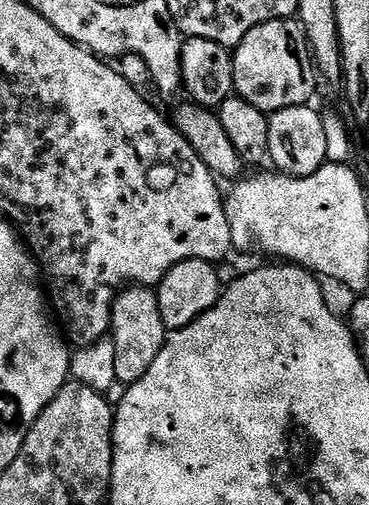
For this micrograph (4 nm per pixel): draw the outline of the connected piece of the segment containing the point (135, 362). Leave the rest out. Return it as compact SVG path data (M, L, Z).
M132 284L120 291L112 306L110 337L116 345L117 383L131 384L142 380L142 376L150 372L150 364L158 360L158 352L162 352L166 337L155 289L143 284Z

